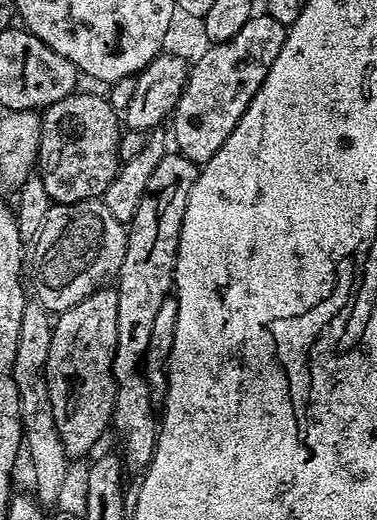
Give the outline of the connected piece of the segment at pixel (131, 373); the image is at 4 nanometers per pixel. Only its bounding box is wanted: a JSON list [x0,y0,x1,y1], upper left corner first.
[112,153,200,472]

